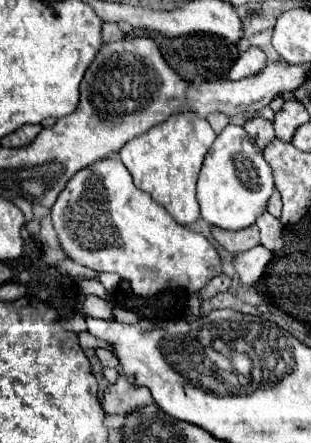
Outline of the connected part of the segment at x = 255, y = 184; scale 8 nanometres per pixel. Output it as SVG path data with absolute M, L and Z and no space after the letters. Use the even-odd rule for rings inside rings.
M229 124L215 138L197 178L197 202L201 206L201 218L223 230L243 230L255 224L255 220L267 210L267 202L273 192L273 170L265 162L263 152L241 126Z

